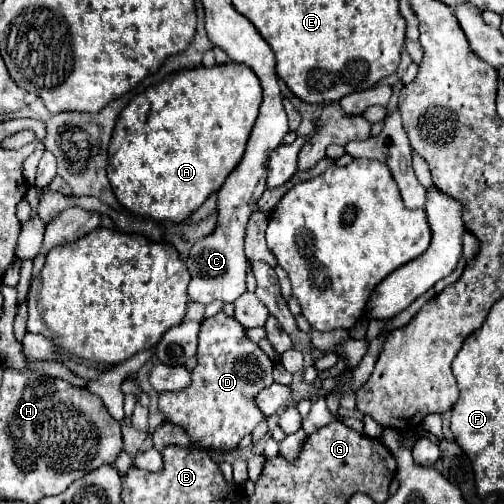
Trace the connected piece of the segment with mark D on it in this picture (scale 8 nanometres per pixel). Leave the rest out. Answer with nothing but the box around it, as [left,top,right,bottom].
[159,313,273,451]

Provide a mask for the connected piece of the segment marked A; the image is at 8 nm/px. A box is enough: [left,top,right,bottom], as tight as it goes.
[107,61,259,221]

